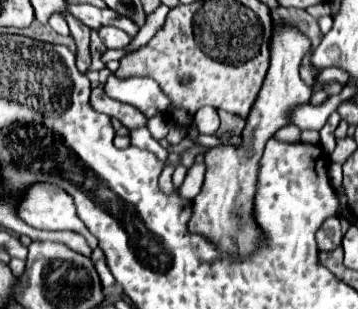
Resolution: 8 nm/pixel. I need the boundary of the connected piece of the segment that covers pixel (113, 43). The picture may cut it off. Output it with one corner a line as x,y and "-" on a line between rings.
113,26
103,27
103,43
106,48
126,48
130,42
132,38
124,30

